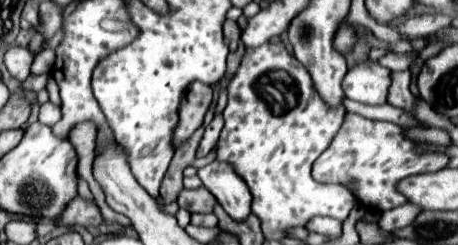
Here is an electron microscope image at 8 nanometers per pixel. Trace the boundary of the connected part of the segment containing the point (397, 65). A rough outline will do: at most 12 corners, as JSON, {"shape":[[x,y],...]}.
{"shape":[[386,53],[378,59],[390,71],[406,71],[410,59],[406,55]]}

